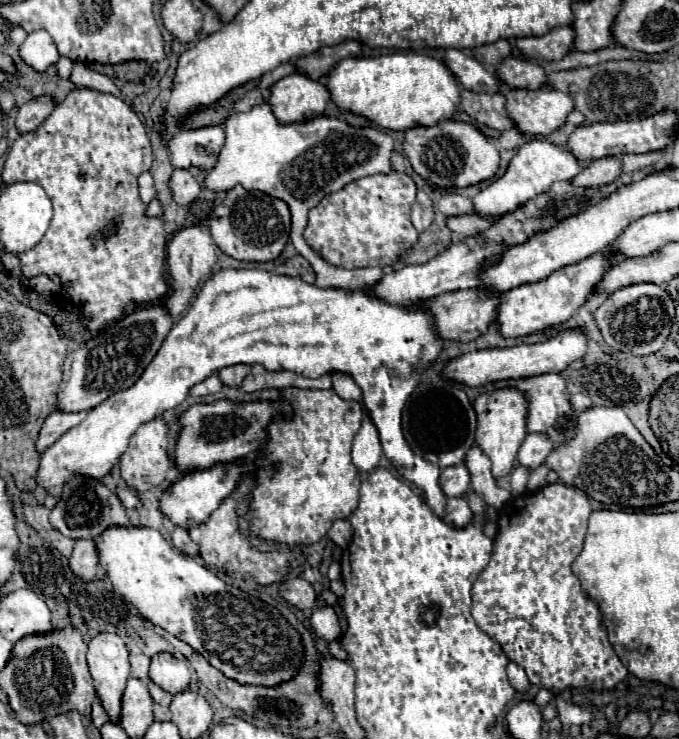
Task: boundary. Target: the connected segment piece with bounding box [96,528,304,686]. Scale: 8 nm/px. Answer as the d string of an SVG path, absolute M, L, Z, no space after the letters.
M108 528L96 540L100 564L104 566L116 592L138 608L138 612L150 620L154 626L164 628L174 634L198 654L202 654L214 668L218 668L226 678L244 682L248 686L280 686L300 674L304 644L300 632L270 604L248 596L236 586L220 580L208 566L200 566L192 556L176 552L164 536L154 528Z

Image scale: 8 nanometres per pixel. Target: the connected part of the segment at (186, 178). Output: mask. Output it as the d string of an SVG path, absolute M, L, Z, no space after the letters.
M174 170L170 178L170 192L178 206L188 206L200 194L200 184L188 170Z

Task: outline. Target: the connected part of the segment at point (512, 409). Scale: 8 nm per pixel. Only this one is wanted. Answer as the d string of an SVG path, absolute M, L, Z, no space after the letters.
M494 388L480 394L474 400L474 410L478 416L476 428L476 446L490 458L494 478L502 478L512 472L516 464L516 454L520 444L526 438L526 420L528 420L528 398L518 388Z

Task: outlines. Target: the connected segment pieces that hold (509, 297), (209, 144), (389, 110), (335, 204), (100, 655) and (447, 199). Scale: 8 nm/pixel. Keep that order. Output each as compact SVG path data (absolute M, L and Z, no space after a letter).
M608 248L602 254L592 254L572 266L564 266L544 280L522 284L500 296L500 314L496 314L496 326L504 338L522 338L542 332L554 324L566 322L592 294L596 282L610 268Z
M206 126L198 130L178 130L168 140L168 156L174 168L210 170L224 144L224 128Z
M396 51L380 57L344 58L324 78L330 100L342 112L368 118L380 128L408 130L450 118L460 104L460 84L450 70L423 52Z
M392 172L360 178L342 190L324 196L324 200L308 212L304 238L316 254L334 266L382 268L394 264L400 254L418 242L418 232L410 222L410 204L414 198L416 186L406 174Z
M102 632L88 644L88 666L94 688L112 722L118 722L120 700L130 678L128 656L130 652L118 634Z
M444 194L438 202L438 208L442 214L450 216L462 216L462 214L474 214L474 206L470 198L458 196L458 194Z

